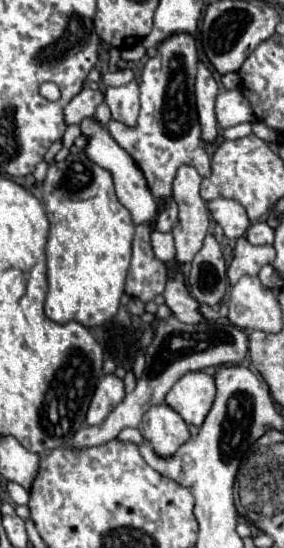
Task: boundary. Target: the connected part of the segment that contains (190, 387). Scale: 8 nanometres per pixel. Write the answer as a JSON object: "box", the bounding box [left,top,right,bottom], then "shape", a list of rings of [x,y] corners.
{"box":[165,371,215,427],"shape":[[[203,371],[185,373],[165,395],[165,403],[177,411],[187,425],[201,427],[215,399],[215,379]]]}

